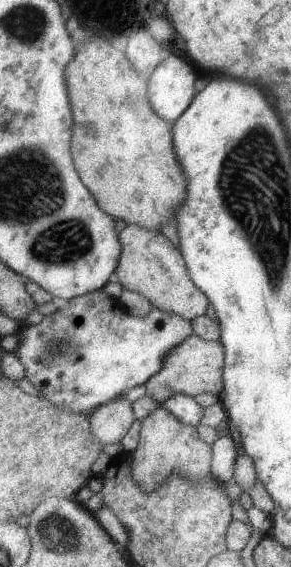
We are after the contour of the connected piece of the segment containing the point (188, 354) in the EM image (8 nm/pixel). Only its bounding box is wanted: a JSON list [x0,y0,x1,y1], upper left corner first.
[146,336,226,404]

